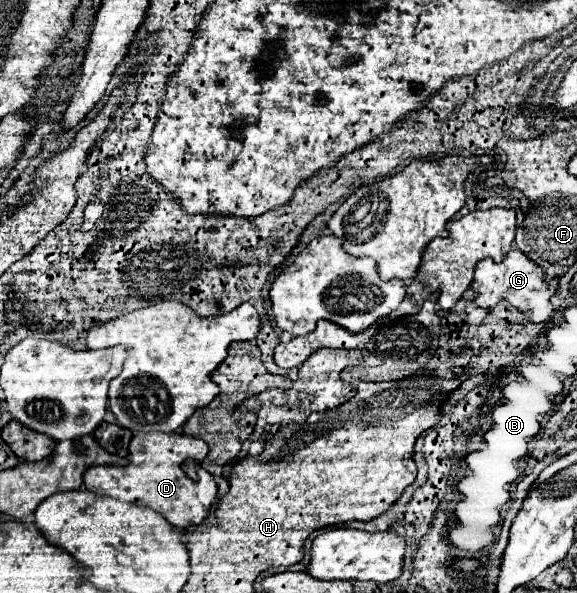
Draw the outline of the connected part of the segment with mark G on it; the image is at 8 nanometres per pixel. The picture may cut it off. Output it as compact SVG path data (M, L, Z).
M518 248L510 250L502 262L492 262L490 258L480 260L476 266L474 284L476 284L476 304L480 308L494 308L500 300L508 300L514 308L524 308L532 302L548 300L558 290L558 278L546 280L544 270L534 260L528 260L528 256Z

